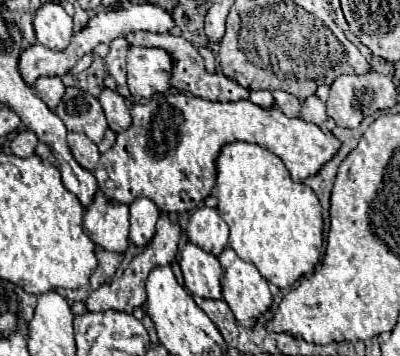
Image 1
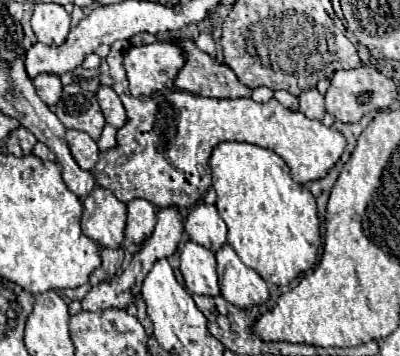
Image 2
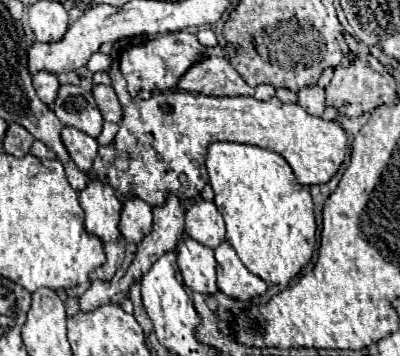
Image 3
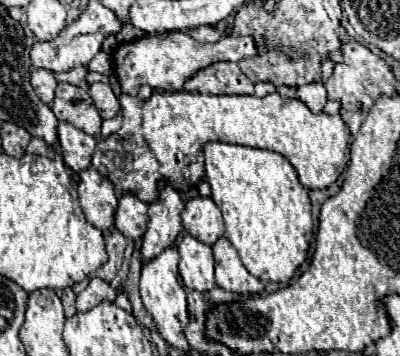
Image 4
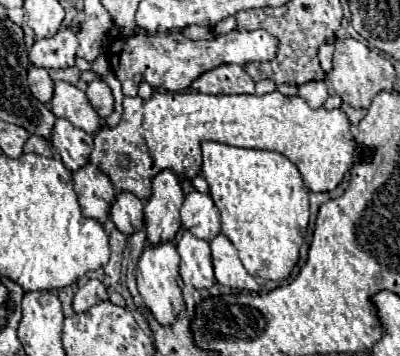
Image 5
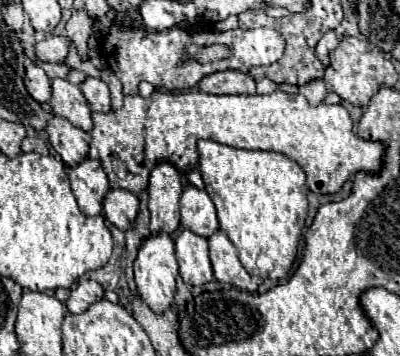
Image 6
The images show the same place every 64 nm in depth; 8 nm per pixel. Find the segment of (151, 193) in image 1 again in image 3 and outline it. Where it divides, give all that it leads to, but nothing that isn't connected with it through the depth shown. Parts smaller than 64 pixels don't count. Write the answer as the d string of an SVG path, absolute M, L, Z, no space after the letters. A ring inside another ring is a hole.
M126 42L114 44L114 66L110 70L112 88L124 108L124 118L114 140L98 148L92 166L100 180L112 184L120 200L136 196L150 206L160 206L170 194L180 200L198 196L208 182L204 160L206 148L212 142L238 142L278 152L292 166L302 186L326 184L342 166L348 148L348 134L344 128L338 122L310 116L298 104L284 104L276 96L260 102L252 96L218 98L174 90L170 94L156 92L148 100L132 98L116 64L118 52L126 46Z

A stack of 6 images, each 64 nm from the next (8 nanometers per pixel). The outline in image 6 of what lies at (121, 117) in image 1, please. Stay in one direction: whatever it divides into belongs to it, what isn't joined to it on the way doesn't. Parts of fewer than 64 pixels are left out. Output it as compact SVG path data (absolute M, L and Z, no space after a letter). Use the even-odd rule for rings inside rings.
M86 78L80 84L80 90L84 98L88 100L88 106L92 112L108 112L110 110L110 92L108 86L100 78Z

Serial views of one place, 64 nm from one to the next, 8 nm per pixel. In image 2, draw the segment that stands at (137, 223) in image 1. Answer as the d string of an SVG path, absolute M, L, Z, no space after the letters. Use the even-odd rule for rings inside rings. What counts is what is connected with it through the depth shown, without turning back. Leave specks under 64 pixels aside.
M136 198L128 202L128 218L126 218L126 240L134 244L142 244L154 230L156 224L156 206L148 200Z

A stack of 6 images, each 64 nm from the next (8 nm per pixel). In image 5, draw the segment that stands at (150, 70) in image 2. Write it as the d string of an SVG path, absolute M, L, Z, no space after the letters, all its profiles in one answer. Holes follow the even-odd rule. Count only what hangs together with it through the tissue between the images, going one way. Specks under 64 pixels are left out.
M174 30L168 34L130 34L124 40L118 40L110 48L112 70L122 82L124 96L136 96L140 82L148 82L152 88L164 90L186 90L190 84L204 72L218 68L222 64L246 66L250 62L268 62L274 60L278 50L278 40L266 30L240 32L232 30L214 40L190 40L182 32Z

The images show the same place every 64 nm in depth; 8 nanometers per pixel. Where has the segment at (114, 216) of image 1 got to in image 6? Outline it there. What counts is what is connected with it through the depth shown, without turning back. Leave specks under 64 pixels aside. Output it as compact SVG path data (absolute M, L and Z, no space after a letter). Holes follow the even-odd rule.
M84 158L74 168L68 166L66 174L70 178L72 192L78 200L80 210L86 216L102 214L102 200L104 200L104 194L110 190L110 184L100 162Z

